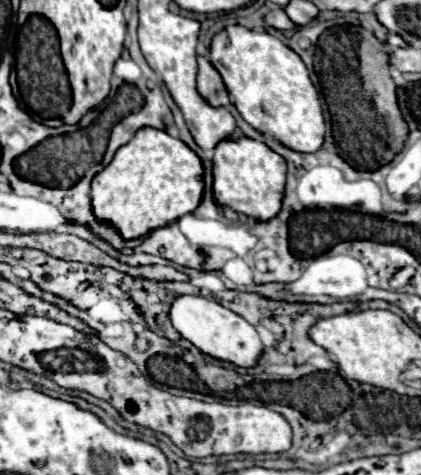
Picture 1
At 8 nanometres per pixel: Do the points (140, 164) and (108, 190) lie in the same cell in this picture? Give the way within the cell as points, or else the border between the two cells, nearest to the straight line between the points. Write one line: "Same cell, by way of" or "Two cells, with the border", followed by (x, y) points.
Same cell, by way of (124, 177)

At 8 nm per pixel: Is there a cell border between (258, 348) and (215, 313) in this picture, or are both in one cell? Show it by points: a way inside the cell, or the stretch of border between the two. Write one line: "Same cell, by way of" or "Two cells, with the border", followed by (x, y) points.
Same cell, by way of (238, 332)

